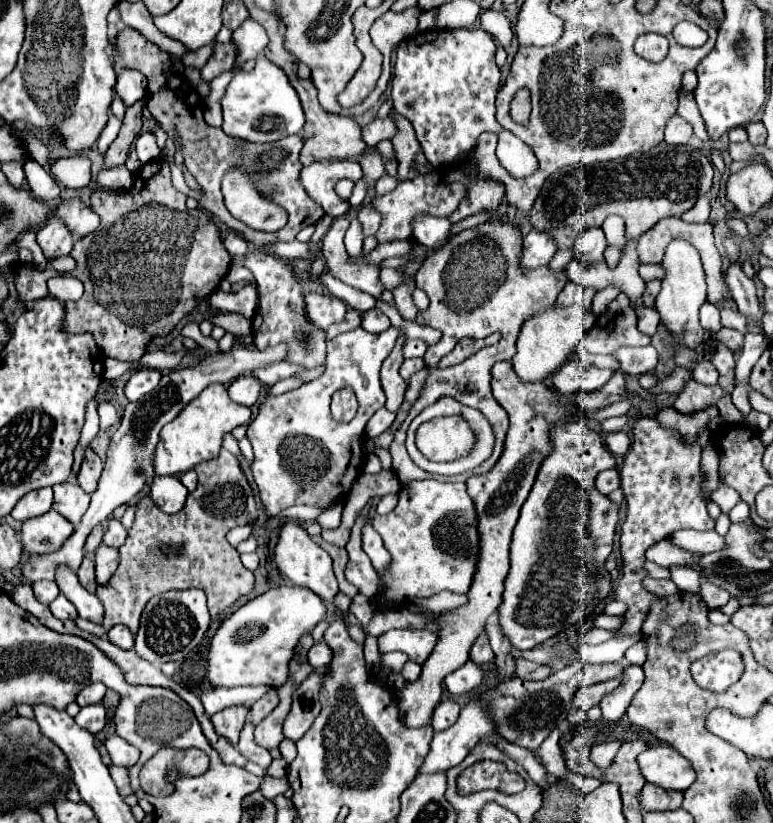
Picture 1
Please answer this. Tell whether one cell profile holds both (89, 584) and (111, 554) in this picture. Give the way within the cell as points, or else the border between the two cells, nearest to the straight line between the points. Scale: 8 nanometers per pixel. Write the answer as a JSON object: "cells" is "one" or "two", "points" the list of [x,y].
{"cells":"two","points":[[92,557],[95,564],[95,577],[98,586]]}

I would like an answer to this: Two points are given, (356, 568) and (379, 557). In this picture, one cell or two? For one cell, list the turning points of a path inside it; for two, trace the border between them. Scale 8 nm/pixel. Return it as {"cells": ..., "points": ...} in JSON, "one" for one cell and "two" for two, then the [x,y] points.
{"cells":"two","points":[[369,523],[362,526],[361,529],[362,548],[376,570]]}

